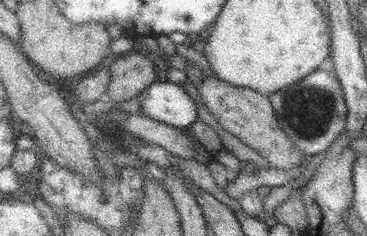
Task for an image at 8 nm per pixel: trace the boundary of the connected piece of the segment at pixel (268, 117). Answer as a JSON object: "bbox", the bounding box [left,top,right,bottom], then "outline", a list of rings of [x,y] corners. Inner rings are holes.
{"bbox":[197,73,311,172],"outline":[[[205,73],[197,86],[205,108],[214,115],[216,122],[261,155],[270,167],[288,172],[311,160],[311,156],[298,151],[286,137],[286,133],[280,129],[271,100],[265,95],[245,87],[236,87],[210,73]]]}

